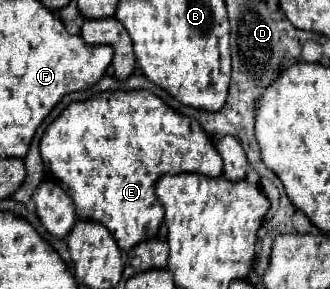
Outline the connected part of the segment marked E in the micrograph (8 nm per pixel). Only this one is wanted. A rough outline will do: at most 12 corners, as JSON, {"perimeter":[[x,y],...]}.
{"perimeter":[[143,89],[71,103],[43,133],[77,217],[125,251],[163,221],[157,177],[209,177],[201,125]]}

